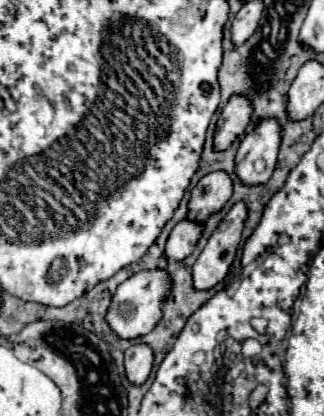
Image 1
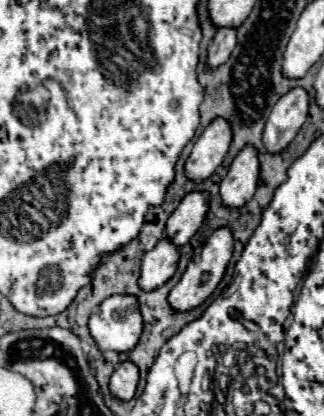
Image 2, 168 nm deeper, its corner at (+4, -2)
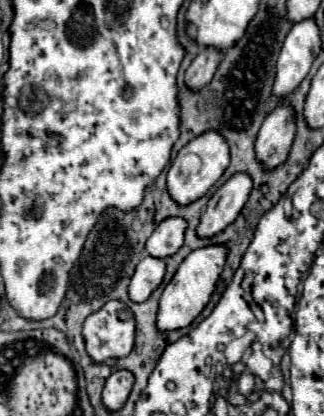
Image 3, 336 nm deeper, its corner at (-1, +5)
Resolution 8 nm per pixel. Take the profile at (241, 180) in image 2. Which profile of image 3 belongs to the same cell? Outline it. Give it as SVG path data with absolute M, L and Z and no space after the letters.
M237 173L225 185L221 185L207 203L207 209L197 225L197 237L209 239L221 233L241 213L251 193L251 179L245 173Z

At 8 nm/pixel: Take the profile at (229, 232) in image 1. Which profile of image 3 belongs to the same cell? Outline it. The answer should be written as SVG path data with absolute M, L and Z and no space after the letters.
M211 245L211 247L195 249L189 257L183 259L177 273L173 275L173 279L165 285L161 293L157 321L155 321L157 331L167 333L167 331L175 331L175 329L183 329L191 325L191 321L203 311L203 307L209 301L215 289L215 283L219 279L219 273L225 265L225 257L227 257L227 249L223 249L223 245Z

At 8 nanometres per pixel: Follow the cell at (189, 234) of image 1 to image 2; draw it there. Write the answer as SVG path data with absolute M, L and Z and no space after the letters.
M162 238L154 250L146 252L142 258L142 274L140 274L140 288L142 290L154 290L162 286L166 280L170 280L178 268L180 260L180 248L170 240Z

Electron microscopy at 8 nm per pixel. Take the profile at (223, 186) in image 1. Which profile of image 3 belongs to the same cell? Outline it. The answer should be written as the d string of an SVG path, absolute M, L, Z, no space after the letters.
M169 217L157 225L153 235L145 243L145 251L151 257L167 259L183 245L183 235L187 229L187 221L181 217Z

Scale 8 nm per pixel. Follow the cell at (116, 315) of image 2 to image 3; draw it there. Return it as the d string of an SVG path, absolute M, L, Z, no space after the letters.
M109 301L83 323L85 351L95 363L127 357L135 343L135 319L119 301Z

